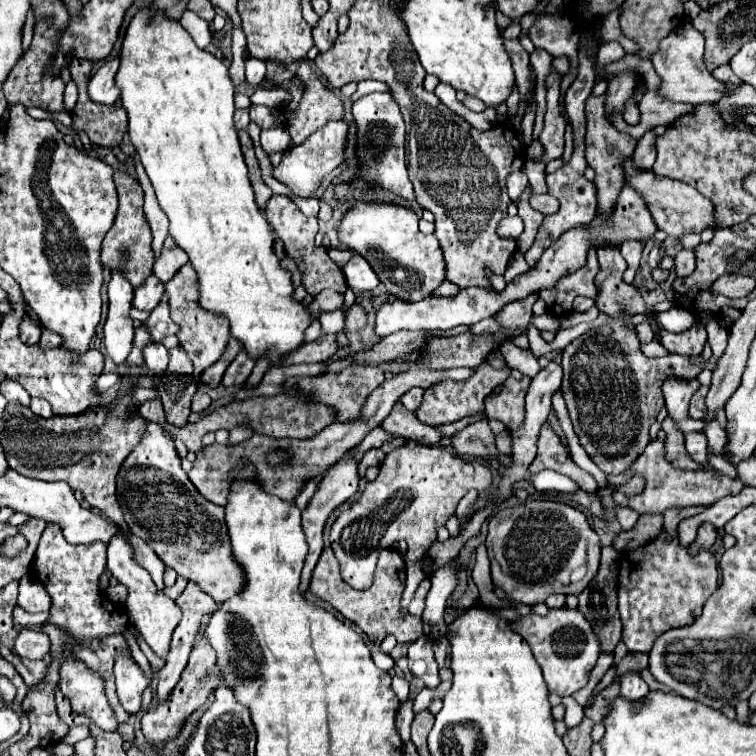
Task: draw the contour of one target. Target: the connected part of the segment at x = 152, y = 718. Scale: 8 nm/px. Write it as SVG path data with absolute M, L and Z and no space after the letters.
M204 616L204 620L202 620L202 632L200 632L200 634L202 634L202 640L194 646L194 650L192 650L192 654L190 654L190 660L188 660L188 666L184 668L182 678L180 678L180 682L176 684L176 688L172 690L170 698L168 698L164 704L158 704L156 708L148 710L148 712L142 716L142 732L144 732L144 736L146 736L148 742L158 744L158 742L164 742L164 740L168 740L168 738L174 738L174 736L180 732L184 720L186 720L196 708L200 708L200 706L206 702L206 698L208 698L208 694L210 694L212 690L216 690L216 688L222 684L220 672L218 672L216 666L214 666L214 664L216 664L216 652L210 648L208 640L206 640L206 636L204 636L204 626L206 626L208 618L210 618L210 616Z

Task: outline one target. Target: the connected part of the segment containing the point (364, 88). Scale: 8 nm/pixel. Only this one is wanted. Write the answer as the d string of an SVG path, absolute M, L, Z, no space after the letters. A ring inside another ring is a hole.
M362 80L362 82L358 82L358 90L350 96L350 100L356 102L358 98L362 98L370 92L388 92L388 86L382 82L374 82L374 80Z

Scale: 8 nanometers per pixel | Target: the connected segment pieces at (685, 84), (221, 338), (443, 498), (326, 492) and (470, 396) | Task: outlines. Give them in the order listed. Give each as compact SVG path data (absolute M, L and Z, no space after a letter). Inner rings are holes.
M690 22L668 34L660 42L660 50L652 56L652 64L656 68L656 74L660 76L660 88L658 94L672 102L688 102L688 104L704 104L704 102L716 102L724 96L724 86L712 78L712 74L706 70L704 60L704 38Z
M184 264L182 270L166 284L166 294L170 302L170 316L182 328L178 334L180 344L188 352L188 358L194 362L194 376L198 376L204 368L214 364L228 344L228 320L220 318L220 314L208 314L198 302L198 280L196 272L190 264Z
M408 442L402 448L390 452L384 462L380 464L380 474L374 482L368 482L362 496L350 506L350 510L342 512L332 530L330 530L330 544L332 550L342 566L342 578L356 590L364 590L372 586L376 562L378 562L378 552L384 548L390 548L398 540L408 542L408 564L418 564L424 560L428 554L430 546L434 544L436 530L446 524L446 520L456 512L456 504L466 496L468 490L478 490L488 492L492 486L492 472L486 464L480 460L464 460L460 456L454 456L454 453L447 448L438 445L426 445L417 442Z
M340 460L338 464L334 464L334 466L326 472L326 476L324 476L324 480L322 480L318 492L314 494L312 502L308 504L308 510L302 510L302 528L304 528L306 542L308 542L310 550L308 550L308 556L306 556L304 570L302 570L302 584L300 584L300 590L306 590L306 588L308 588L312 570L314 570L318 558L320 558L320 552L322 552L322 534L324 534L324 526L326 526L328 516L330 516L338 506L342 506L344 502L348 502L348 500L356 494L356 490L358 490L358 464L356 464L354 460Z
M480 364L476 368L476 374L464 382L454 382L454 380L444 380L438 382L436 386L428 388L424 392L424 400L420 404L420 408L416 410L416 416L420 418L420 422L436 426L436 424L446 424L446 422L456 422L464 416L474 416L478 412L484 410L484 398L498 386L502 384L506 378L510 376L510 368L504 370L496 370L490 364Z

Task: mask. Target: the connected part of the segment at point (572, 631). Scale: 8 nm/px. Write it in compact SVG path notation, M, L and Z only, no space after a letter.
M552 608L546 616L528 614L516 622L510 622L510 626L530 642L534 658L544 672L550 694L572 696L576 690L582 690L588 684L590 672L600 656L600 638L596 638L596 632L578 608Z

